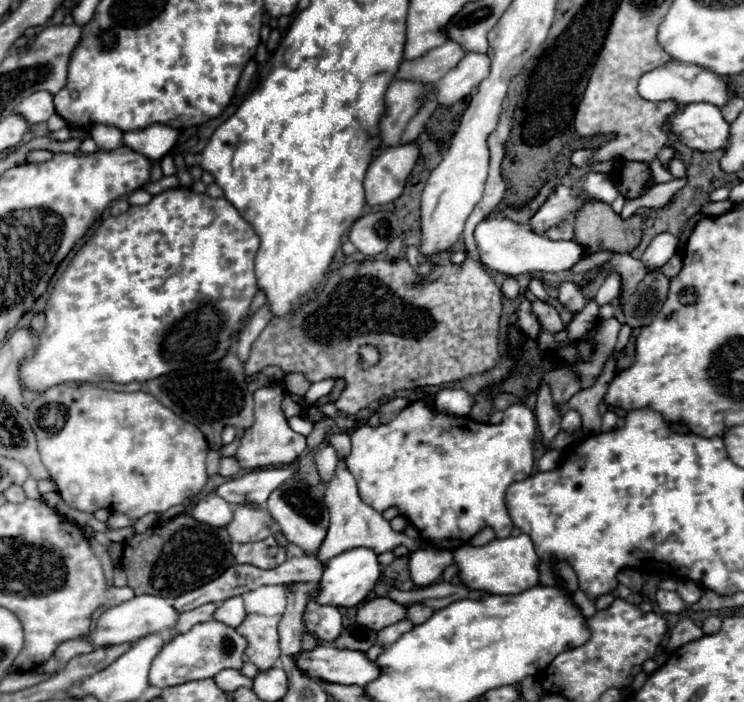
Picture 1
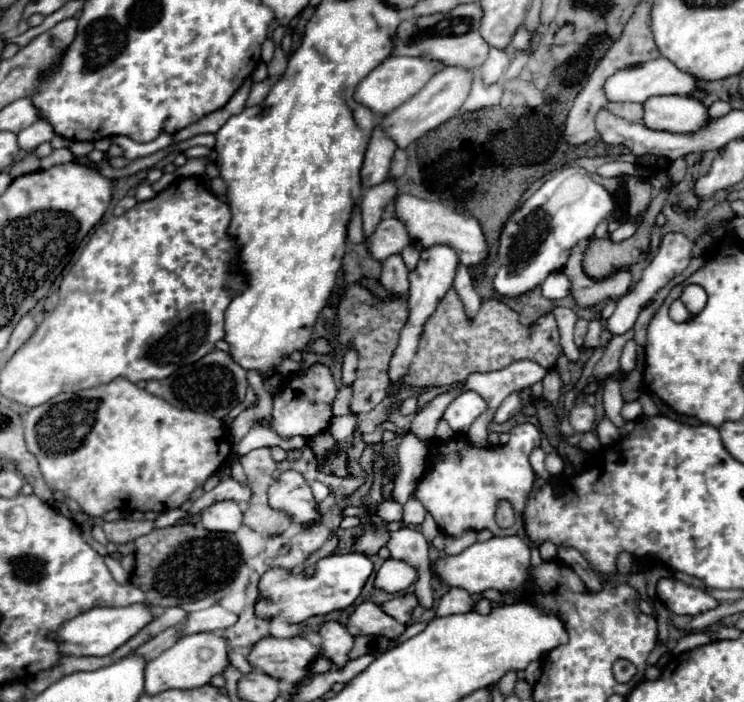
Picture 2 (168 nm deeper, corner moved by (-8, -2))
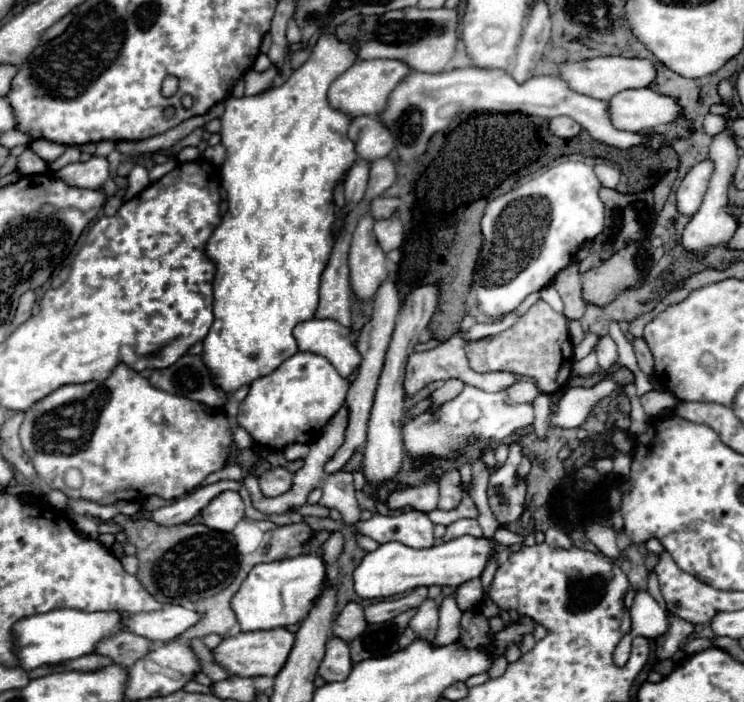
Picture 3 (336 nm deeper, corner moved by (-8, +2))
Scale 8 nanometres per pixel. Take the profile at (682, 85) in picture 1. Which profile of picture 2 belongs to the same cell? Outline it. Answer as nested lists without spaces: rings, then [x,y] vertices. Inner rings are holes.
[[[656,58],[646,64],[630,66],[606,80],[604,92],[608,100],[614,102],[646,102],[652,96],[664,96],[664,94],[676,94],[676,96],[692,96],[692,98],[704,98],[704,90],[696,90],[696,78],[688,74],[686,70],[680,70],[674,66],[668,58]]]

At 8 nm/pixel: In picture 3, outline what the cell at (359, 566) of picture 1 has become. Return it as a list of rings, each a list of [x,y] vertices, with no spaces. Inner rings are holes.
[[[300,554],[294,558],[256,564],[248,578],[232,596],[230,606],[238,618],[242,632],[284,628],[304,620],[314,606],[314,598],[324,590],[326,568],[318,554]]]

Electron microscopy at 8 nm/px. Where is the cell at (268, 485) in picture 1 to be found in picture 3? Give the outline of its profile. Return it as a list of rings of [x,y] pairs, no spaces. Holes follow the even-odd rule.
[[[220,480],[216,484],[198,488],[194,494],[178,498],[176,502],[170,502],[170,504],[154,510],[152,512],[152,522],[162,524],[162,526],[176,526],[176,524],[190,522],[196,514],[200,514],[200,510],[214,496],[218,496],[224,490],[236,490],[236,480]]]

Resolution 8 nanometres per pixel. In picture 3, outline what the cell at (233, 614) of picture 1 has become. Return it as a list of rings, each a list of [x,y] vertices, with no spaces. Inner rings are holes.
[[[168,606],[162,610],[152,610],[144,614],[128,614],[122,612],[124,630],[144,636],[148,640],[160,640],[170,642],[182,632],[186,632],[190,626],[198,622],[198,614],[194,610],[186,610],[182,606]]]

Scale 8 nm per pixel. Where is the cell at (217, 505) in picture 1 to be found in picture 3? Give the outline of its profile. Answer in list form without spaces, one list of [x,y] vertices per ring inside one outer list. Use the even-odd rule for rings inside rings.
[[[238,492],[218,494],[204,510],[202,520],[208,528],[220,532],[232,532],[234,526],[244,518],[244,502]]]

